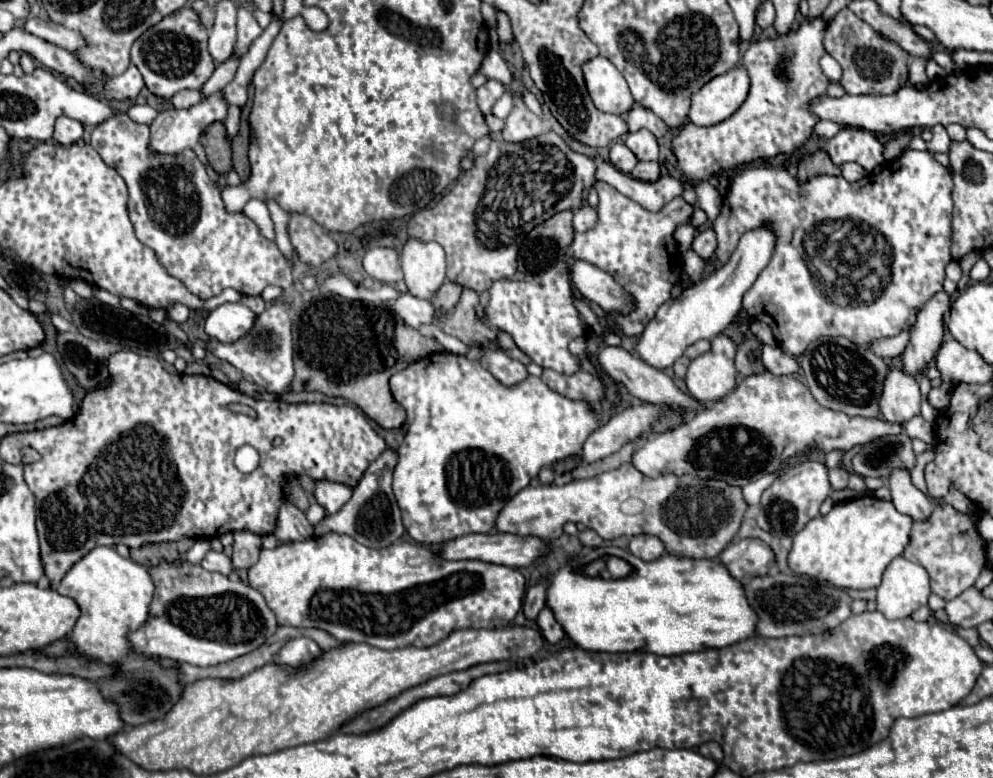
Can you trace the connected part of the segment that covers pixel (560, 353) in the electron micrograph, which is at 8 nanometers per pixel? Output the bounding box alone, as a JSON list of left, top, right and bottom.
[489,262,585,376]

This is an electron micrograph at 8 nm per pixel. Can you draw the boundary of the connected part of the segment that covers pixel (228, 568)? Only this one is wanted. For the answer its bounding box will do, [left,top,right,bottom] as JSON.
[201,550,235,576]

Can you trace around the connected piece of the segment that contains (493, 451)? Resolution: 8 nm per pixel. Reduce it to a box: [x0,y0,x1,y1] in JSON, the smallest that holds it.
[391,352,599,546]

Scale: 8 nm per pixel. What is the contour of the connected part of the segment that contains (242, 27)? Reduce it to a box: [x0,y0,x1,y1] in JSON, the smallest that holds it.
[233,2,263,58]

